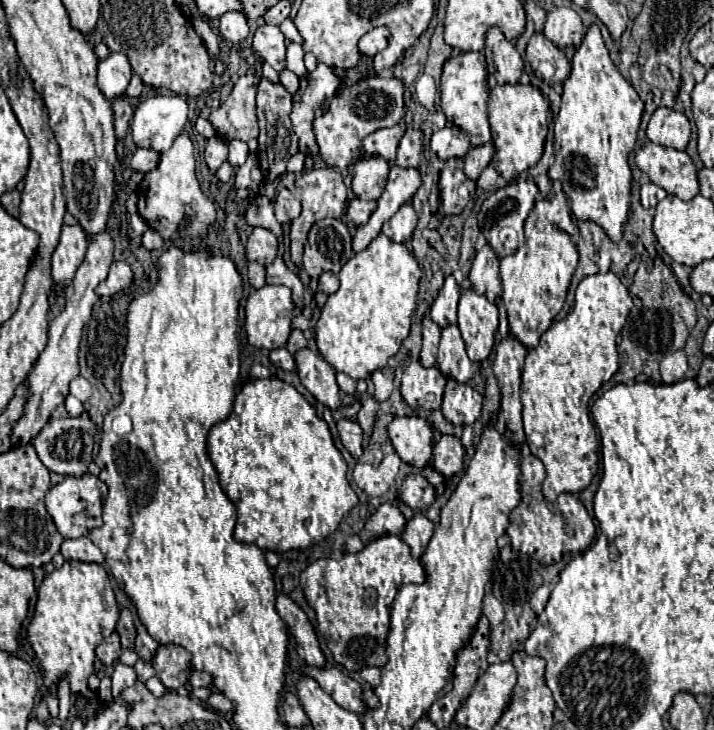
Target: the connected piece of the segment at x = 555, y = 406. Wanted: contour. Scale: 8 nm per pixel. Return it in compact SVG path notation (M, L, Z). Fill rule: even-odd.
M612 271L588 275L576 289L574 309L562 321L552 323L540 337L540 345L526 355L520 391L524 431L530 446L542 448L534 449L534 455L546 467L542 487L546 501L554 501L560 493L580 493L598 469L600 443L588 415L588 403L602 383L618 371L616 337L630 309L632 297Z

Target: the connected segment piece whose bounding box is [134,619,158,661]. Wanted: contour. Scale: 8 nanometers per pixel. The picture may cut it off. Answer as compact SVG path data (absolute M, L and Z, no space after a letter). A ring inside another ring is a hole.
M134 619L134 623L136 623L136 631L138 631L136 641L134 641L134 651L138 653L138 657L150 661L152 655L154 655L154 651L156 651L156 647L158 647L158 643L148 635L148 631L146 631L146 627L140 623L140 619Z

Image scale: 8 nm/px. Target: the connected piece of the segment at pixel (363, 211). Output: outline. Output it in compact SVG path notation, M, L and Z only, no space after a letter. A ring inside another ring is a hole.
M354 197L348 205L348 211L346 211L348 227L364 225L370 219L370 215L374 213L374 209L376 209L376 201L364 201L364 199Z

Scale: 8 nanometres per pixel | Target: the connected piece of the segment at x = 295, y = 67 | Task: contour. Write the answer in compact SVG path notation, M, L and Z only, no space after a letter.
M290 43L290 45L294 45L294 47L288 47L288 57L286 57L288 69L294 71L298 77L304 77L308 73L306 67L304 67L304 61L302 61L304 51L302 51L302 47L296 47L298 43Z

